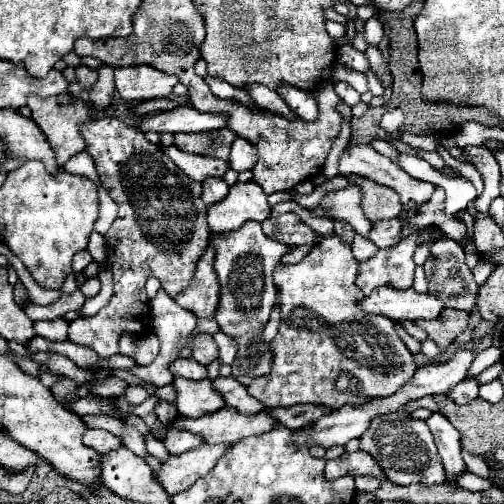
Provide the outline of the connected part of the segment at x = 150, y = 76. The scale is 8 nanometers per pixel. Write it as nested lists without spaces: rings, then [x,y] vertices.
[[[148,65],[114,69],[114,81],[116,81],[116,91],[120,93],[120,97],[130,103],[168,97],[174,85],[178,83],[174,75],[152,69]]]

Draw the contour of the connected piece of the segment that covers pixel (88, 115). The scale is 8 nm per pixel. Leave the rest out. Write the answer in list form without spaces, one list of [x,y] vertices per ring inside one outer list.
[[[28,97],[28,107],[32,109],[32,121],[42,129],[46,141],[56,153],[56,163],[64,163],[76,153],[84,151],[84,139],[80,137],[78,125],[92,119],[92,109],[82,99],[74,97],[70,105],[56,105],[56,99]]]

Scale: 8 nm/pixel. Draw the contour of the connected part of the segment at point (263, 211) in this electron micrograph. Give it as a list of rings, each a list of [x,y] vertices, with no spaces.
[[[240,183],[230,189],[224,201],[208,207],[208,227],[214,233],[236,231],[246,221],[262,223],[270,217],[270,211],[272,207],[258,183]]]

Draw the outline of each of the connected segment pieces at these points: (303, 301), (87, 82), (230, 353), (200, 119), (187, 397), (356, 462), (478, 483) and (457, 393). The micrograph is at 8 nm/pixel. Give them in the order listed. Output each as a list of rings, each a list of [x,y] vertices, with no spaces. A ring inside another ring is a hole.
[[[336,235],[322,237],[318,245],[300,263],[276,263],[274,285],[280,291],[280,331],[270,343],[274,351],[272,373],[256,377],[248,385],[248,393],[266,407],[292,407],[298,403],[326,405],[334,411],[344,405],[362,405],[368,397],[388,397],[404,385],[416,371],[414,355],[406,349],[394,331],[394,321],[384,315],[364,313],[358,303],[364,295],[356,287],[358,261],[348,245]]]
[[[80,65],[80,67],[76,67],[76,77],[78,77],[78,83],[80,83],[84,89],[90,89],[90,87],[96,83],[98,73],[96,73],[94,69],[88,69],[88,67]]]
[[[216,333],[214,335],[214,341],[216,341],[216,345],[218,345],[218,349],[220,349],[220,361],[222,363],[232,363],[235,359],[236,351],[238,349],[238,343],[232,337],[228,337],[228,335],[224,335],[224,333]]]
[[[182,105],[160,115],[148,115],[142,119],[142,131],[158,131],[158,133],[198,133],[198,131],[212,131],[226,127],[226,117],[222,113],[202,113],[194,107]]]
[[[174,377],[174,389],[176,389],[176,409],[182,417],[202,417],[208,413],[214,413],[216,409],[224,407],[224,401],[220,401],[220,395],[212,391],[210,379],[202,381],[190,381],[184,377]]]
[[[364,451],[346,453],[346,455],[338,457],[338,459],[326,461],[324,479],[332,481],[332,479],[338,479],[338,477],[344,477],[344,475],[350,475],[350,477],[372,475],[372,477],[378,477],[380,481],[386,479],[382,467],[374,461],[374,457],[370,453],[364,453]]]
[[[464,473],[464,477],[460,477],[460,481],[456,481],[460,487],[464,487],[464,489],[468,489],[468,491],[488,491],[490,487],[494,487],[494,483],[492,481],[488,481],[488,479],[482,479],[482,477],[476,477],[476,475],[472,475],[472,473]]]
[[[466,379],[466,381],[456,383],[454,387],[448,389],[446,397],[452,399],[456,405],[466,405],[466,403],[474,401],[478,397],[478,383],[476,383],[476,379]]]

